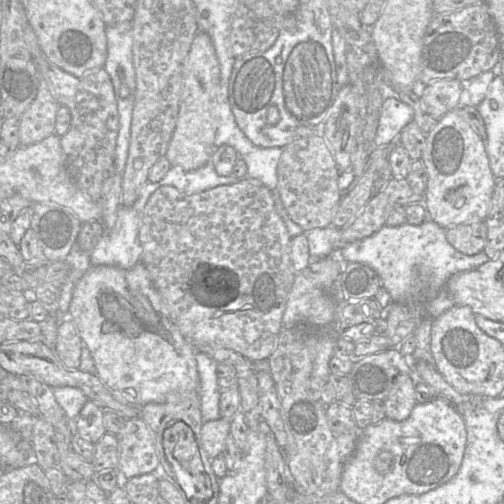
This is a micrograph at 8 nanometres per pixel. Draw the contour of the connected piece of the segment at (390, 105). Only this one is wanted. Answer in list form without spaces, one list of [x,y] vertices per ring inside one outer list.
[[[397,98],[383,101],[374,146],[387,145],[399,139],[401,130],[413,120],[413,109]]]

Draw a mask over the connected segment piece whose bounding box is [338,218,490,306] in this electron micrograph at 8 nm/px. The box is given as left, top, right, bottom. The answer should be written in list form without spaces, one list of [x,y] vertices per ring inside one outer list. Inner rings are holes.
[[[429,218],[419,225],[405,223],[391,227],[385,224],[373,235],[344,246],[338,255],[344,262],[364,263],[375,270],[392,302],[416,306],[425,304],[427,298],[446,289],[446,283],[452,275],[476,269],[490,260],[484,251],[465,255],[456,250],[448,242],[445,229]],[[417,296],[426,299],[416,299]]]

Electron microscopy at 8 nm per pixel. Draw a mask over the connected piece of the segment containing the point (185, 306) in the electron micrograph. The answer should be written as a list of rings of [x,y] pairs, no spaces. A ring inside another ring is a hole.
[[[245,177],[237,183],[220,185],[195,193],[184,194],[175,187],[166,185],[158,188],[149,198],[139,229],[141,262],[149,272],[151,281],[165,304],[165,314],[192,343],[231,349],[251,361],[268,360],[275,350],[279,333],[283,328],[283,315],[289,293],[296,277],[291,261],[291,236],[278,214],[272,192],[259,180]]]

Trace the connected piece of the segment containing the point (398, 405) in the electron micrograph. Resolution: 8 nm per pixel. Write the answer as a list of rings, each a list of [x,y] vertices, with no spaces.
[[[414,374],[399,375],[389,396],[384,400],[386,418],[395,421],[406,420],[415,405],[416,377]]]

